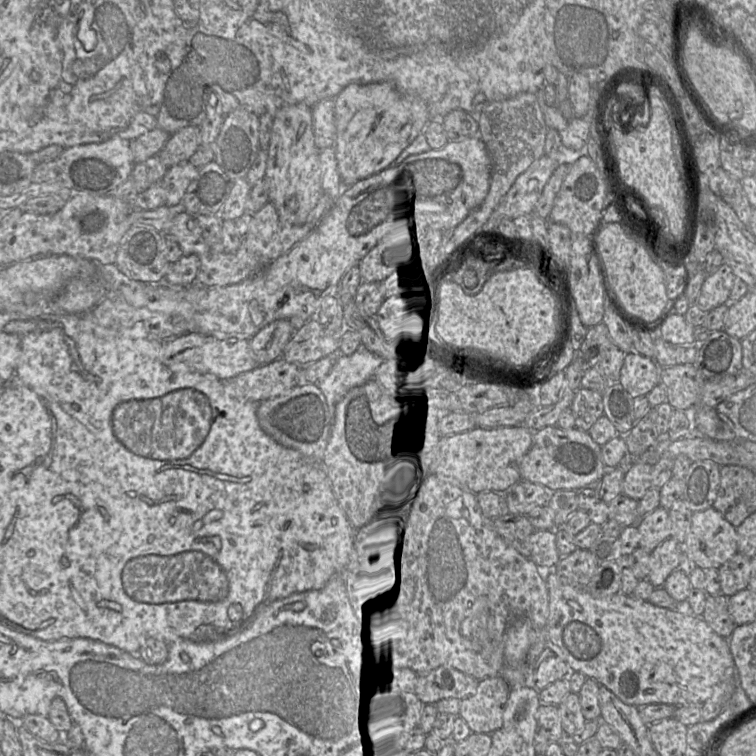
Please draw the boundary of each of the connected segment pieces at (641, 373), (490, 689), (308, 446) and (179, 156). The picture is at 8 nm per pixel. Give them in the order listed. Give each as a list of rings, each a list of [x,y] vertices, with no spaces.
[[[627,353],[619,383],[634,397],[645,397],[661,380],[661,367],[640,353]]]
[[[501,674],[479,680],[476,692],[461,700],[458,716],[473,733],[492,734],[503,723],[510,690]]]
[[[298,383],[279,396],[257,404],[261,428],[279,444],[321,461],[330,437],[334,406],[329,406],[317,383]]]
[[[187,126],[173,134],[158,153],[161,161],[169,168],[187,162],[200,146],[200,128]]]

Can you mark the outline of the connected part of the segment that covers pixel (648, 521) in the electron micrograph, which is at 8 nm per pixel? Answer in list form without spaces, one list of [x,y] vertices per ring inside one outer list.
[[[663,507],[641,517],[636,527],[640,534],[639,548],[649,553],[671,537],[671,518]]]

